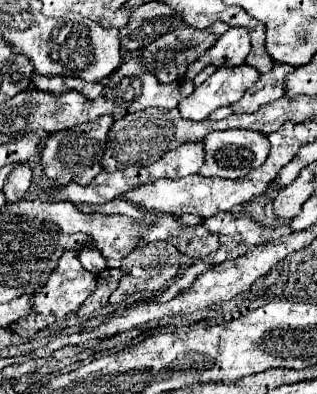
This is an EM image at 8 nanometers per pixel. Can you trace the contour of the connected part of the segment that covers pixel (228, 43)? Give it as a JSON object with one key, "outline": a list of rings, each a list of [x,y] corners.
{"outline":[[[231,27],[227,33],[223,33],[217,43],[201,55],[195,63],[189,65],[187,69],[187,79],[195,79],[195,75],[207,67],[237,67],[245,61],[245,57],[251,51],[251,41],[249,41],[249,31],[245,27]]]}

